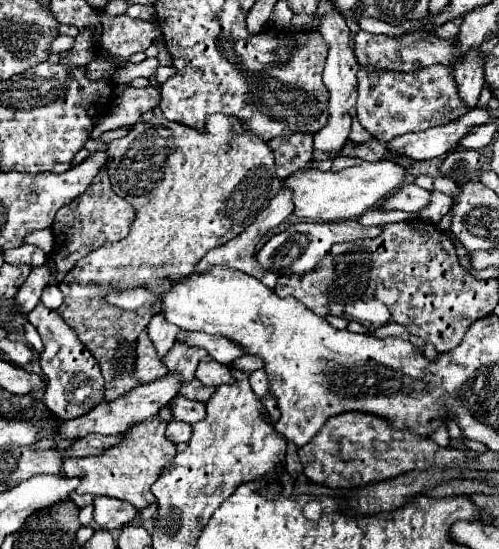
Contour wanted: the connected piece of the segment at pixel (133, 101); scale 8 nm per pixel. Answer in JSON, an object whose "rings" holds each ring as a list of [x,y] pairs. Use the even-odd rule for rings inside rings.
{"rings":[[[128,87],[122,95],[114,99],[112,113],[106,115],[100,125],[92,129],[89,139],[97,138],[104,131],[115,130],[126,125],[136,125],[142,123],[142,115],[146,111],[154,111],[160,105],[160,93],[156,87],[144,87],[144,89],[134,89]]]}

